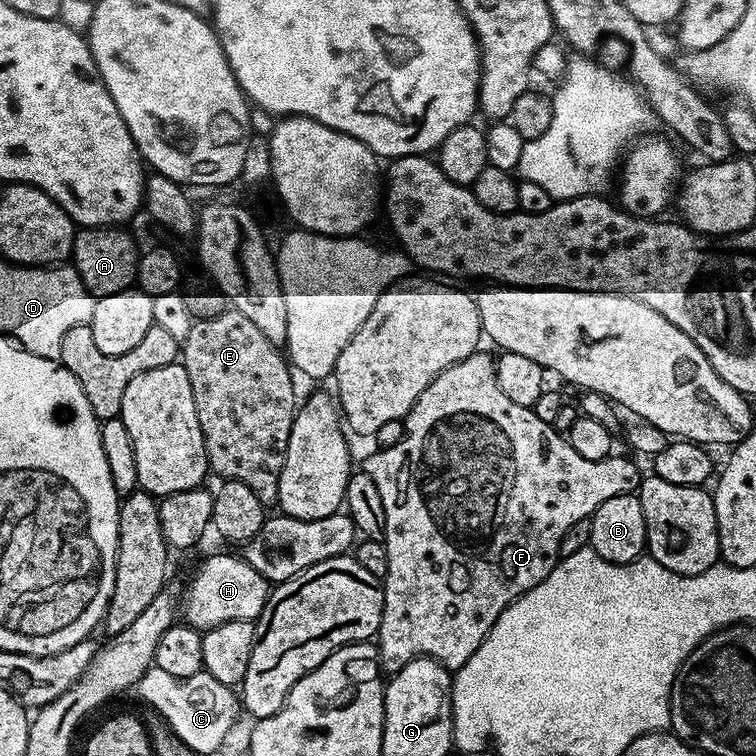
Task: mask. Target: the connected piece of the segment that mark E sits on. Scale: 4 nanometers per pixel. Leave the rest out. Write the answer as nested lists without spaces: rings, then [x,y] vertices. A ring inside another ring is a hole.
[[[229,310],[218,314],[218,318],[192,321],[190,334],[186,334],[186,338],[182,341],[182,363],[186,370],[186,378],[190,378],[190,390],[194,394],[194,410],[198,410],[198,426],[202,426],[202,438],[206,446],[209,469],[215,475],[217,472],[217,477],[246,482],[246,486],[250,486],[250,490],[254,490],[254,494],[258,494],[258,498],[265,506],[275,505],[278,498],[278,478],[286,458],[286,446],[290,442],[290,430],[298,407],[296,384],[292,381],[294,372],[285,353],[277,345],[272,344],[270,338],[266,338],[266,334],[262,334],[262,330],[258,330],[258,326],[254,326],[254,322],[250,322],[250,318],[246,318],[246,314]]]

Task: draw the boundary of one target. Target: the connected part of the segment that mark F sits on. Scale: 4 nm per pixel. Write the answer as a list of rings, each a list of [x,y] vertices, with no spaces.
[[[478,350],[470,358],[442,370],[422,390],[418,402],[410,409],[402,421],[404,437],[393,442],[389,448],[380,448],[365,458],[362,471],[374,478],[374,486],[378,486],[378,494],[382,498],[382,510],[386,510],[386,530],[384,531],[384,545],[388,555],[388,569],[382,577],[384,589],[384,605],[382,606],[382,622],[378,633],[378,647],[380,662],[385,673],[391,674],[402,670],[406,662],[419,656],[429,656],[431,660],[443,662],[450,670],[463,666],[467,660],[482,646],[486,634],[494,626],[494,622],[522,594],[526,594],[538,582],[550,574],[550,570],[561,559],[560,547],[562,538],[570,526],[579,520],[587,520],[606,502],[606,498],[627,496],[635,493],[640,487],[642,471],[632,460],[624,456],[613,454],[601,460],[582,458],[574,446],[553,425],[542,422],[535,410],[526,406],[518,406],[518,402],[510,402],[506,394],[502,394],[502,386],[498,386],[496,377],[496,361],[484,350]]]

